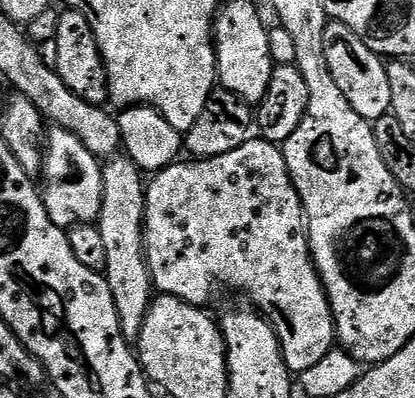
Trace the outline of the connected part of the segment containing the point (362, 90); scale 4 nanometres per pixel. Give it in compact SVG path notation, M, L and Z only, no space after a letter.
M335 21L329 22L324 30L324 53L334 85L342 91L342 97L346 97L354 113L366 120L375 121L391 112L390 77L385 60L366 49L364 42L349 27Z

